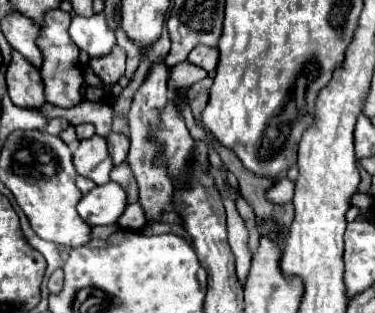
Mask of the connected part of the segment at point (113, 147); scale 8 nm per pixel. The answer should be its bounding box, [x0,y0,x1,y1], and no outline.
[106,135,130,165]

